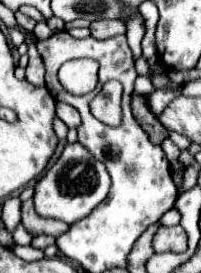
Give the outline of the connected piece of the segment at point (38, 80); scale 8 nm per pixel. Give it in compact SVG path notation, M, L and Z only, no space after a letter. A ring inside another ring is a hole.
M25 37L25 43L28 47L28 65L26 67L26 79L35 86L45 85L45 66L36 47L36 41ZM28 42L31 42L28 44Z

